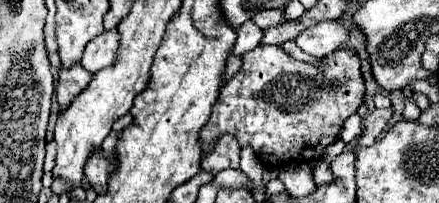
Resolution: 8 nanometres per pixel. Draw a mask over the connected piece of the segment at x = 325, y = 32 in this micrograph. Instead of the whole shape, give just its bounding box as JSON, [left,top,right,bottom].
[296,19,350,57]

